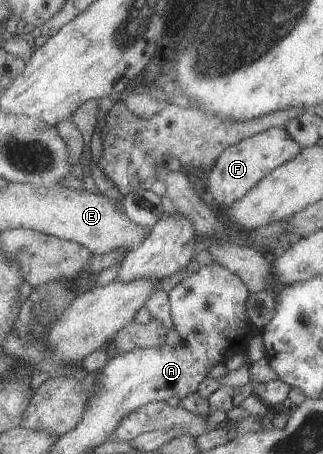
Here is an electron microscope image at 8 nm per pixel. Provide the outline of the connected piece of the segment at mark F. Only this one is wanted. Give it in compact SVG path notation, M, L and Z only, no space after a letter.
M269 128L242 139L219 154L214 166L206 174L207 192L216 201L219 210L224 210L234 203L234 199L240 199L246 191L250 191L264 175L293 159L300 151L300 145L290 139L283 128Z

